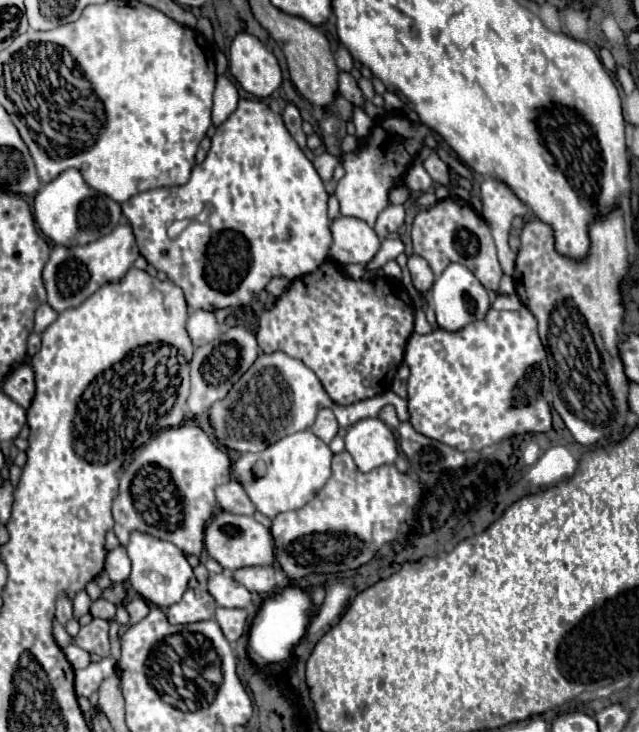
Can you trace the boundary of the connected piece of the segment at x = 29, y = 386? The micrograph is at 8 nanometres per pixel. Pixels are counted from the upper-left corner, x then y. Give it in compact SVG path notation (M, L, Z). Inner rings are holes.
M24 363L16 367L10 375L6 375L6 379L2 381L2 391L18 405L28 409L34 397L34 371L30 369L30 365Z

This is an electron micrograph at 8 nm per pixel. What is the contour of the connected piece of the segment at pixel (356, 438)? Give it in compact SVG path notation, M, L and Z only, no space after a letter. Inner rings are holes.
M368 417L368 419L362 419L358 423L354 423L346 437L346 451L352 455L356 467L362 471L362 473L368 473L376 467L382 467L382 465L392 465L398 457L398 443L396 443L396 437L392 433L392 429L380 419L380 417Z

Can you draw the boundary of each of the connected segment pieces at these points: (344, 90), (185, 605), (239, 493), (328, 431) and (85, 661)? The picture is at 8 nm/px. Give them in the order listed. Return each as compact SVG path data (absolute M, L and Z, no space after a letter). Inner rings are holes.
M340 73L338 81L340 81L340 83L338 83L338 85L340 85L340 95L346 97L352 105L364 109L364 101L366 101L366 99L364 99L364 95L362 95L356 79L354 79L350 73Z
M186 589L180 603L166 609L166 617L172 625L178 623L196 623L214 617L216 601L208 595L206 589Z
M232 479L226 485L220 485L216 489L216 499L220 509L236 515L254 515L256 507L252 507L252 501L248 499L244 487L240 487L240 481Z
M322 409L312 425L312 433L316 437L320 437L324 443L330 443L332 437L338 433L338 423L336 417L332 413L332 409Z
M74 644L63 652L74 670L86 668L91 662L90 654Z

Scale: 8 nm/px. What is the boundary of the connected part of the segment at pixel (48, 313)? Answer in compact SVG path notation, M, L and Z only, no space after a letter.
M44 303L44 305L40 305L38 309L36 309L36 321L34 321L34 333L42 333L54 319L56 319L56 311L48 305L48 303Z

